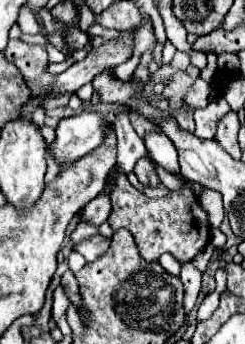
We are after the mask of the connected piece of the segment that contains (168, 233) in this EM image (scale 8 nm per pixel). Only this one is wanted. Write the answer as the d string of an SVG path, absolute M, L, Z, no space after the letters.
M119 171L107 177L107 185L111 189L109 191L111 215L107 223L115 231L129 229L145 261L159 261L163 253L171 253L179 263L187 263L209 243L211 225L207 213L199 205L197 197L189 187L181 187L179 191L169 191L161 199L149 199L129 183L127 175Z

